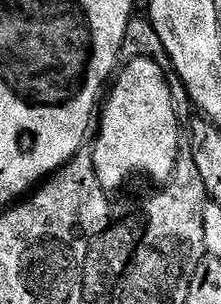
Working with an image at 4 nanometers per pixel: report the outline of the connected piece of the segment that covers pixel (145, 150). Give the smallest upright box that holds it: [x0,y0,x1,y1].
[91,57,182,192]

